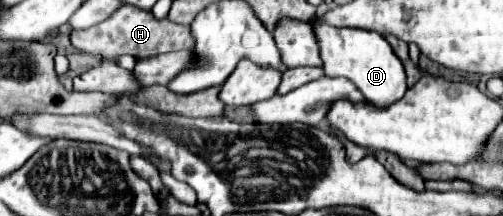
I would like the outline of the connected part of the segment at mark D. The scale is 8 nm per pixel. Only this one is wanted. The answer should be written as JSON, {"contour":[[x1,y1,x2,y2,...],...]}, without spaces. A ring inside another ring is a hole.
{"contour":[[313,17,311,21,313,33,319,45,323,69,327,77,347,77,355,83,355,87,365,95,367,101,375,101,375,105,387,107,403,97,407,91,405,83,405,71,399,61,399,57,391,51,391,45,375,31,363,31,363,29,347,29,347,27,333,27,321,21,319,17]]}

